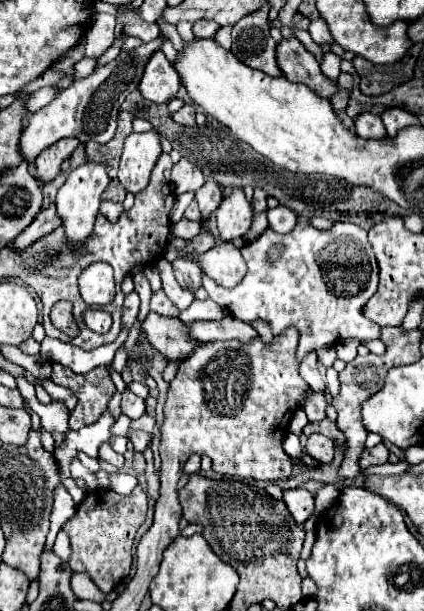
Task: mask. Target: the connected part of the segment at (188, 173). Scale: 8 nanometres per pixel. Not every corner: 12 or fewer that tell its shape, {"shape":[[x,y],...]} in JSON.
{"shape":[[189,159],[171,169],[175,195],[197,191],[205,183],[203,171]]}

